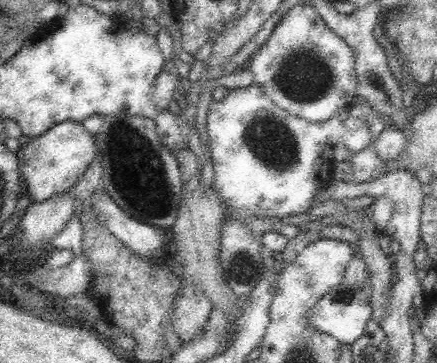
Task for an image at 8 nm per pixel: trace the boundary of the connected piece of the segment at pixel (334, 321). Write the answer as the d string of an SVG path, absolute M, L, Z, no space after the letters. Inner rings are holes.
M340 284L329 294L320 299L310 310L308 314L308 324L312 329L333 336L341 344L354 344L366 330L366 326L371 318L371 301L368 285L348 289Z

